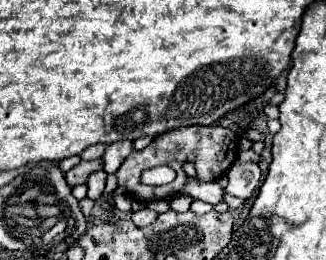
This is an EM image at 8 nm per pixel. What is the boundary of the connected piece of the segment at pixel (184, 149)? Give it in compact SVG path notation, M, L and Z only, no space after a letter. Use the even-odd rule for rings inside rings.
M211 125L211 127L179 127L173 131L167 131L159 137L155 137L143 151L133 151L123 165L117 169L117 179L121 187L129 189L129 195L139 199L139 201L153 201L153 199L169 199L175 193L179 193L187 181L187 175L183 171L183 165L187 161L193 163L197 177L201 181L215 181L217 177L221 177L223 173L227 173L227 169L237 161L237 153L239 153L239 133L219 127L219 125ZM157 165L169 165L175 169L177 177L173 183L169 185L143 185L141 183L141 173L145 169L157 167Z

